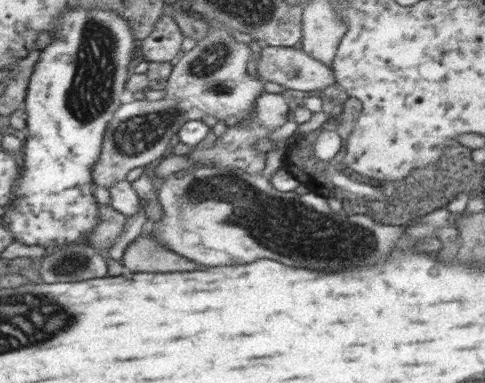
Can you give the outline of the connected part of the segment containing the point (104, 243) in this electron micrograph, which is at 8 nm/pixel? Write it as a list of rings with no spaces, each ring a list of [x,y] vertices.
[[[98,204],[98,211],[100,211],[100,223],[90,232],[88,241],[85,243],[101,255],[105,255],[120,237],[120,232],[124,230],[127,216],[112,207],[100,204]]]

